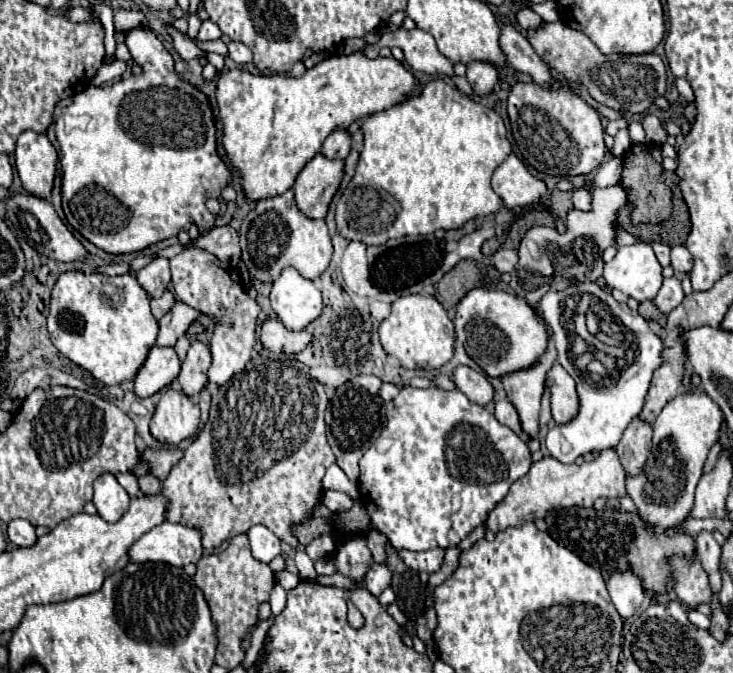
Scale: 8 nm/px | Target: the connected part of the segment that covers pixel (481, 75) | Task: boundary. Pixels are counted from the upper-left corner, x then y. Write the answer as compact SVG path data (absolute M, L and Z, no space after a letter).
M469 63L467 65L467 81L471 83L475 95L489 95L495 87L495 83L499 81L497 77L497 69L491 63Z

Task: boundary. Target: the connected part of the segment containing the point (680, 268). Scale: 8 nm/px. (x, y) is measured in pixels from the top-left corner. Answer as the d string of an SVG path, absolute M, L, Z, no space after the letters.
M679 245L679 247L671 249L671 267L679 275L689 275L691 273L691 269L693 269L693 257L687 251L687 247Z

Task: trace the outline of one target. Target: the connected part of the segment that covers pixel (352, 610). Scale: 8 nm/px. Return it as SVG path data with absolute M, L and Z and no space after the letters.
M348 603L347 620L349 621L349 624L355 629L359 629L365 624L363 616L352 603Z

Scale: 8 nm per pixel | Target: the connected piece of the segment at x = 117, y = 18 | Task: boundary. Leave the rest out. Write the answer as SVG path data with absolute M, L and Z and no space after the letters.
M121 9L114 15L114 26L116 31L126 34L133 27L147 27L146 18L141 11L131 11L131 9Z

